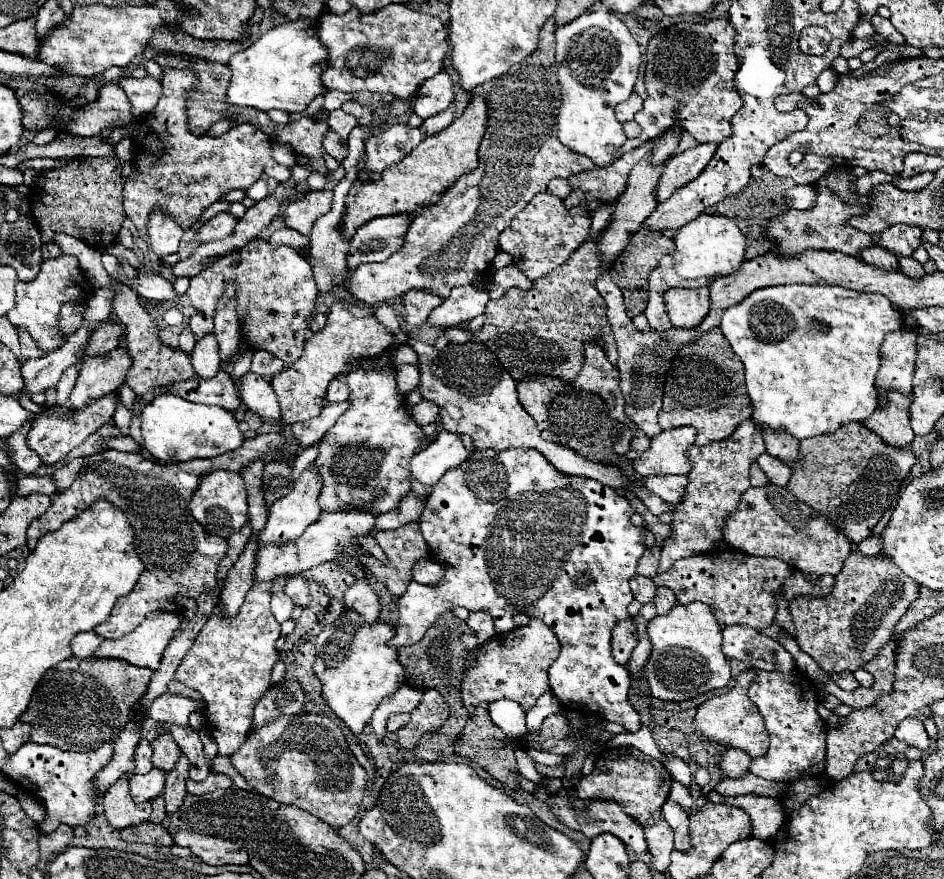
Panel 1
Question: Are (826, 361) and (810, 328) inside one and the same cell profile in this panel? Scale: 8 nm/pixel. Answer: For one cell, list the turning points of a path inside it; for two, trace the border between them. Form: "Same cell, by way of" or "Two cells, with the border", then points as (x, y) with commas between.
Same cell, by way of (811, 349)

